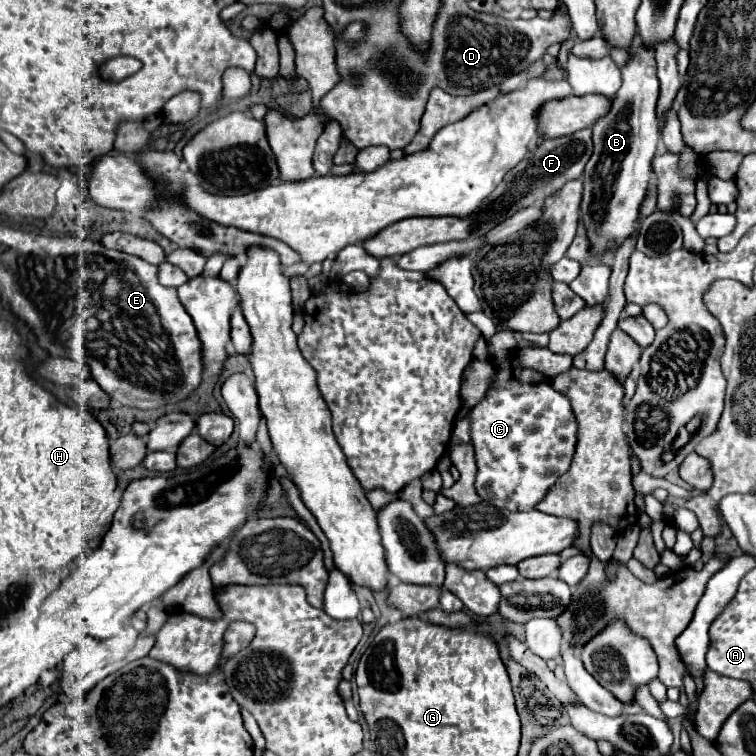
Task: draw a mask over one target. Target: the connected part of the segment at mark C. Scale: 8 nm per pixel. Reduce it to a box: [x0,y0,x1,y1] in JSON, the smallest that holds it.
[470,329,576,511]

